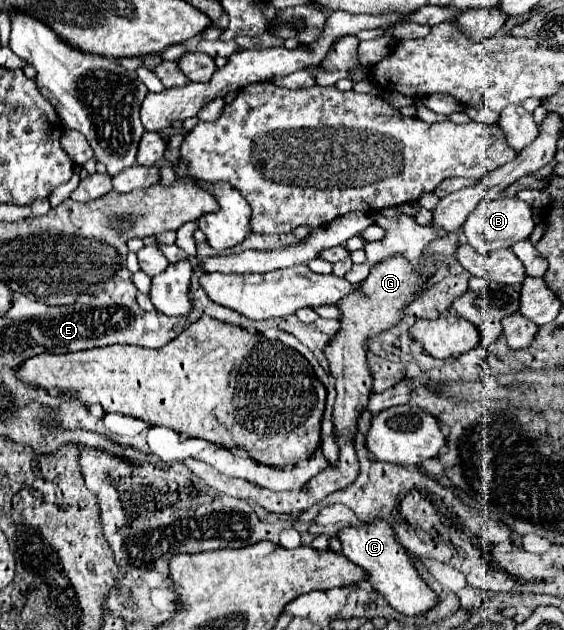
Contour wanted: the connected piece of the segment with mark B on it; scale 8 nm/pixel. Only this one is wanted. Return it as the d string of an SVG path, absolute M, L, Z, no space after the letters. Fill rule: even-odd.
M518 197L510 199L492 199L482 201L464 221L462 233L466 237L466 243L472 245L478 253L492 253L496 249L510 249L516 241L524 241L534 231L534 217L528 203L524 203Z

